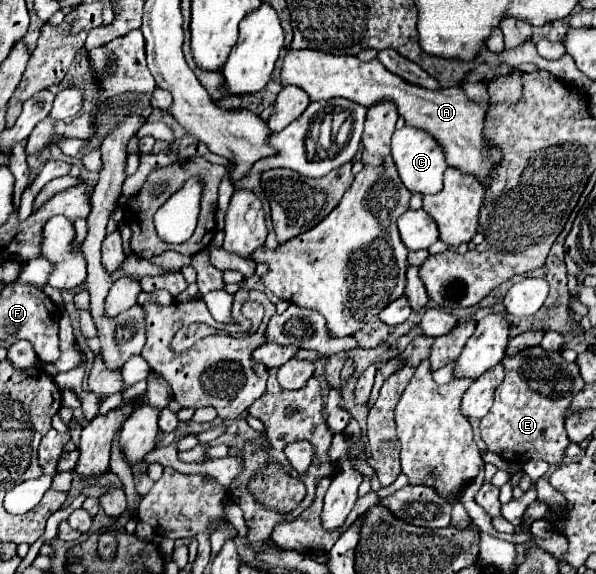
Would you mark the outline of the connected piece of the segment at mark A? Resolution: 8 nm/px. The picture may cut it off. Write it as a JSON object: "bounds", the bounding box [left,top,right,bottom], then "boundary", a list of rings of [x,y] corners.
{"bounds":[281,49,491,183],"boundary":[[[291,49],[283,61],[281,83],[301,87],[303,91],[307,91],[311,101],[345,97],[363,107],[371,107],[381,101],[391,101],[395,103],[399,115],[405,119],[409,127],[427,131],[439,143],[451,167],[475,175],[481,183],[489,181],[491,163],[487,163],[485,159],[491,159],[491,151],[483,151],[483,135],[481,135],[485,109],[479,109],[479,105],[471,105],[465,93],[457,87],[431,91],[419,85],[405,83],[395,73],[387,71],[377,59],[363,63],[355,55],[331,55],[315,49],[303,49],[303,51]]]}

